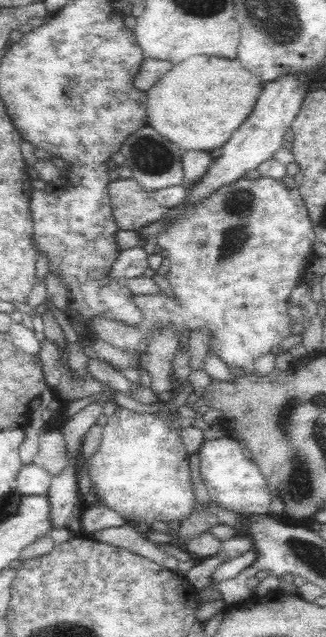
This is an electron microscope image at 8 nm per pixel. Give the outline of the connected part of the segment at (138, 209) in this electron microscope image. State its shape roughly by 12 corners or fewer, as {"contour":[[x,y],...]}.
{"contour":[[135,179],[107,184],[120,230],[139,231],[169,212]]}

